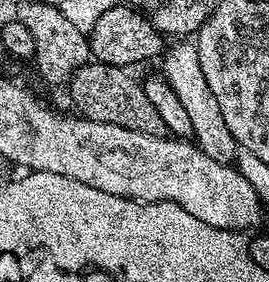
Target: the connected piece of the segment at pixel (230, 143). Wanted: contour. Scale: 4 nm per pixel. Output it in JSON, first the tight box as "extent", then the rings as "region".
{"extent":[160,43,240,163],"region":[[[174,43],[174,45],[165,50],[161,58],[160,69],[161,76],[176,91],[176,99],[188,107],[188,119],[192,119],[193,140],[199,149],[208,155],[208,159],[214,159],[223,163],[230,163],[235,160],[236,154],[240,148],[235,141],[232,131],[228,131],[228,123],[224,123],[224,114],[220,112],[220,103],[216,103],[216,95],[208,88],[208,83],[204,79],[204,71],[200,71],[200,59],[198,50],[190,43]]]}

